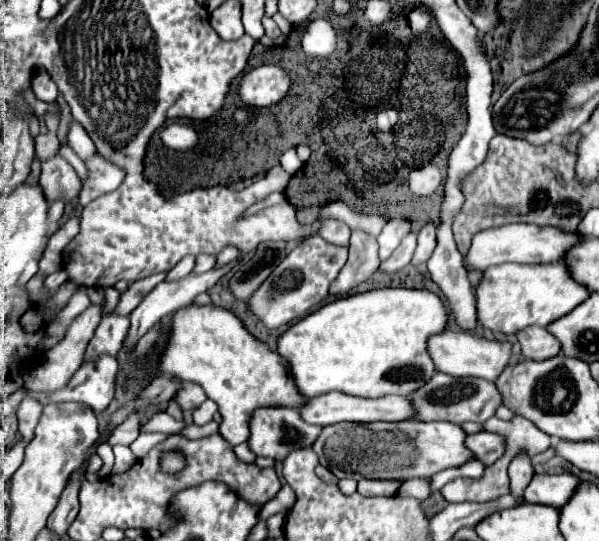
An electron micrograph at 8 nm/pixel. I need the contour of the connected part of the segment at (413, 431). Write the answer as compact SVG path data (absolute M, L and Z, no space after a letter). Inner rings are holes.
M398 421L398 423L336 423L322 429L312 449L320 465L338 477L412 479L432 477L446 467L458 467L474 455L464 445L466 433L448 421Z

